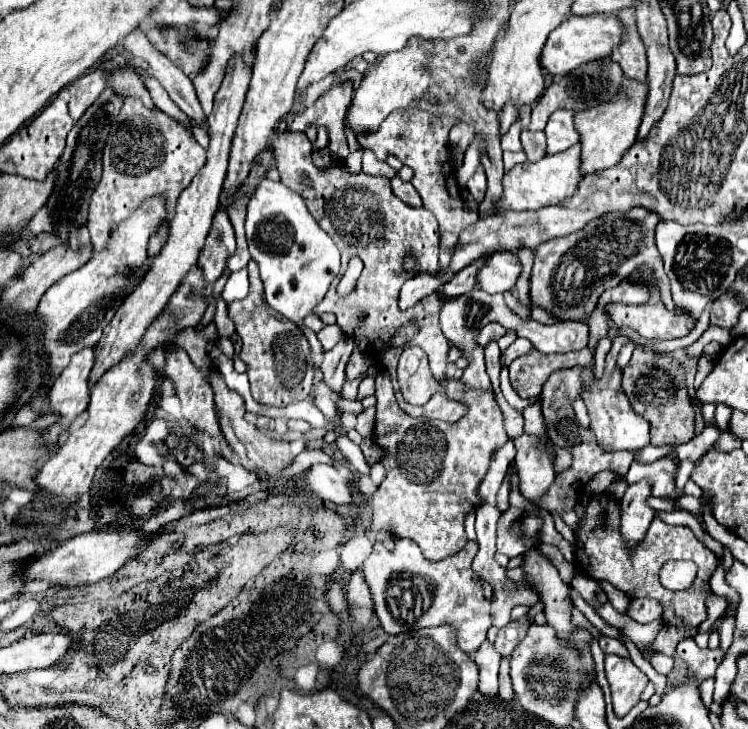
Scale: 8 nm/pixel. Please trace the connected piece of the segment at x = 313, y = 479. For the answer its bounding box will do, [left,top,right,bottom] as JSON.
[302,464,354,504]

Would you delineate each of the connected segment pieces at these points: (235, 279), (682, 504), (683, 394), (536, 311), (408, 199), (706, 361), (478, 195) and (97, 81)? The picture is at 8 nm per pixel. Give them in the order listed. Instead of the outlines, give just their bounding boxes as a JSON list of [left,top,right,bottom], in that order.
[[222,268,248,302],[676,496,703,519],[622,348,694,446],[531,307,561,325],[392,176,422,208],[694,355,718,390],[468,166,486,202],[68,66,106,120]]

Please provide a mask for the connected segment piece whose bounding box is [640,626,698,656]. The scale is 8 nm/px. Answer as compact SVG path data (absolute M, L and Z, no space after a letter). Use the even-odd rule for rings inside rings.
M662 626L662 630L658 632L656 640L651 646L641 648L640 651L662 652L666 656L674 656L676 652L676 644L684 638L684 636L696 636L696 628L674 628L674 626Z

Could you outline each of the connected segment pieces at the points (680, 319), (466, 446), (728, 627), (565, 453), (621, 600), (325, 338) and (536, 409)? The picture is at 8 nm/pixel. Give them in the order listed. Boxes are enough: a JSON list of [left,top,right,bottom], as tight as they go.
[[608,302,690,340],[366,372,508,560],[720,618,732,652],[554,449,572,474],[601,581,630,614],[318,324,342,350],[522,398,544,436]]

